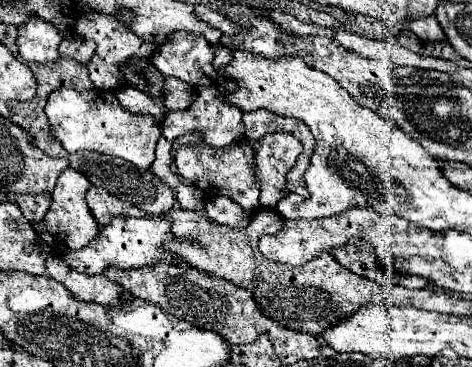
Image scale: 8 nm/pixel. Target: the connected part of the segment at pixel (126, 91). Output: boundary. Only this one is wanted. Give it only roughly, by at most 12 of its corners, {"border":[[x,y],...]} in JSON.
{"border":[[129,85],[117,87],[115,97],[129,113],[159,119],[167,107]]}

